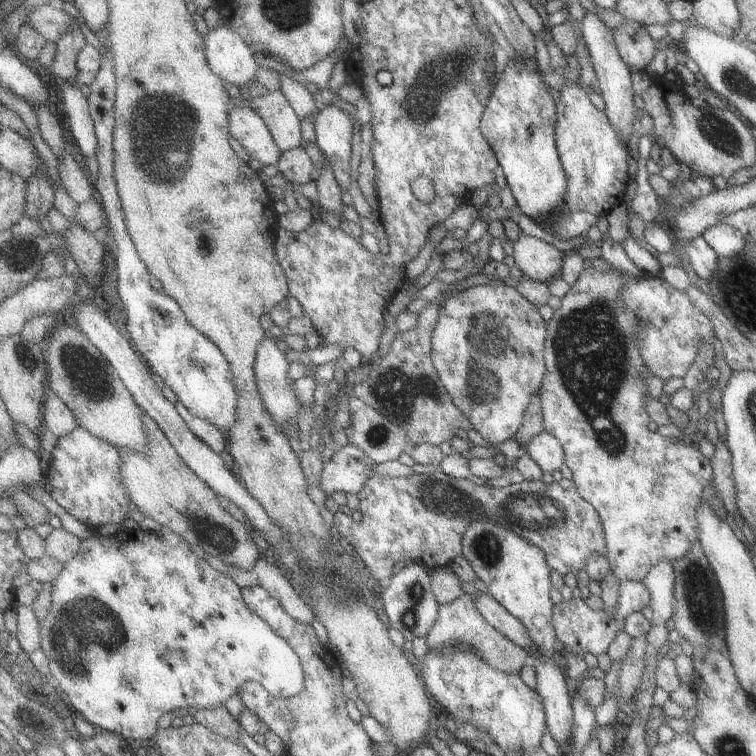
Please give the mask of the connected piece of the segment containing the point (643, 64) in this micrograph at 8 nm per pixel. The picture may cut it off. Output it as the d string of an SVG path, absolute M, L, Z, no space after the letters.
M623 21L611 32L620 58L631 72L645 72L657 53L656 42L636 21Z

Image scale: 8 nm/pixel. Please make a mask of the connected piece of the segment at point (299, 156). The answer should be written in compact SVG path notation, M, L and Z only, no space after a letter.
M302 146L283 153L276 166L290 182L296 184L312 182L312 172L316 170L312 156Z

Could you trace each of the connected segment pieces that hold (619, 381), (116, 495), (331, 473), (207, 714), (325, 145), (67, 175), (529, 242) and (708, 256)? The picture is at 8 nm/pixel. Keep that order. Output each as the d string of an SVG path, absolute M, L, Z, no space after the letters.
M588 264L578 280L572 284L570 290L561 298L560 308L553 312L553 317L547 322L547 335L544 345L545 373L542 379L542 388L539 390L539 397L543 412L544 431L555 436L562 444L565 454L564 464L570 468L578 494L582 496L588 504L591 504L602 522L604 542L606 542L606 558L611 566L611 571L621 581L641 581L646 578L648 570L658 562L658 560L668 560L674 564L674 560L682 558L692 544L698 540L698 522L696 522L696 506L701 501L704 488L710 484L713 478L713 468L711 459L702 456L699 448L690 445L686 440L676 442L667 436L660 435L658 431L648 429L650 416L647 415L644 398L649 396L648 387L643 380L642 373L648 373L644 368L644 360L638 350L636 342L636 316L634 312L624 310L624 302L618 300L618 292L624 286L624 280L616 272L598 272Z
M78 427L68 436L61 437L51 458L47 473L52 496L67 512L95 532L108 524L122 524L128 519L132 496L124 486L124 460L117 446Z
M349 442L325 463L320 488L331 495L336 492L358 494L375 474L376 466L372 456Z
M224 704L222 706L216 706L216 708L206 708L199 710L195 714L196 723L200 723L204 726L208 726L210 730L214 730L216 734L226 736L230 740L240 740L240 719L232 715L232 712L226 708Z
M335 104L328 105L319 114L316 130L318 144L334 167L340 186L349 190L352 179L352 140L357 131L350 113Z
M66 154L64 158L60 158L58 168L69 196L79 205L94 198L96 186L93 186L92 182L88 180L88 174L82 170L80 162L73 155Z
M523 234L513 242L515 266L523 277L550 283L557 278L563 263L563 252L555 245L531 235Z
M702 235L694 238L694 240L686 240L682 244L682 252L688 256L692 268L701 280L706 283L710 282L710 278L716 272L716 266L718 266L718 258L720 256L706 244Z

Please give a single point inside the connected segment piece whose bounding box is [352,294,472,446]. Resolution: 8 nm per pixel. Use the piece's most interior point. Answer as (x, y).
(405, 385)

